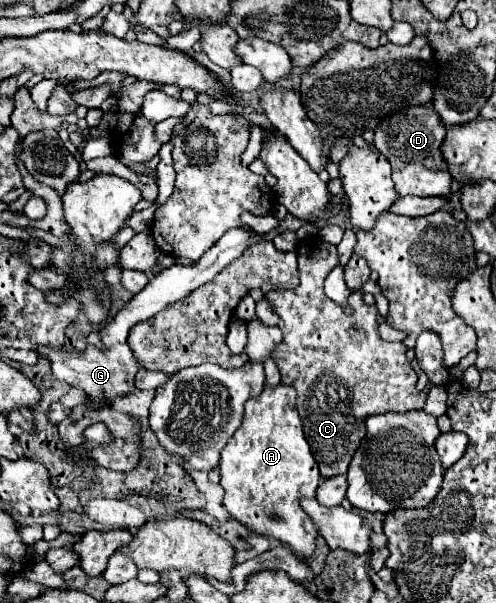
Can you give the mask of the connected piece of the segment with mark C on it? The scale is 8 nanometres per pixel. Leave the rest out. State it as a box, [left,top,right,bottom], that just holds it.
[265,235,425,479]

